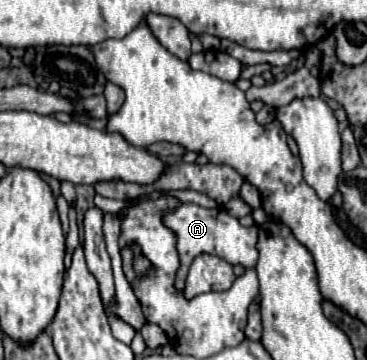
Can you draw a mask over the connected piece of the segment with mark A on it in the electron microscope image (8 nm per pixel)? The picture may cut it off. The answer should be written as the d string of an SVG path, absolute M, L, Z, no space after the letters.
M182 203L176 209L166 211L162 215L162 223L170 231L174 231L174 235L176 235L176 249L180 255L180 273L176 275L174 287L178 291L184 289L184 279L186 279L186 273L190 269L190 263L202 253L218 255L224 261L228 261L230 265L240 263L244 267L254 267L258 261L258 249L256 249L258 227L256 225L244 227L244 225L240 225L238 219L234 219L232 215L228 215L220 209L206 209L206 207L200 207L194 203Z

